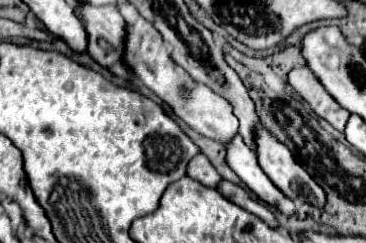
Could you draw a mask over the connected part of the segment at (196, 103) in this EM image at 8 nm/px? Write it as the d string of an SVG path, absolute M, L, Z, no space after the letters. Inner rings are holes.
M139 18L135 22L133 30L127 28L125 60L131 66L131 70L135 72L135 76L141 78L141 82L149 90L153 90L159 98L163 98L173 108L173 112L183 122L187 122L193 130L197 130L199 134L203 134L211 140L217 140L221 144L229 144L231 138L237 136L239 120L235 118L231 104L225 98L221 98L219 94L215 94L211 88L195 84L185 70L179 70L163 46L161 34L143 18Z

